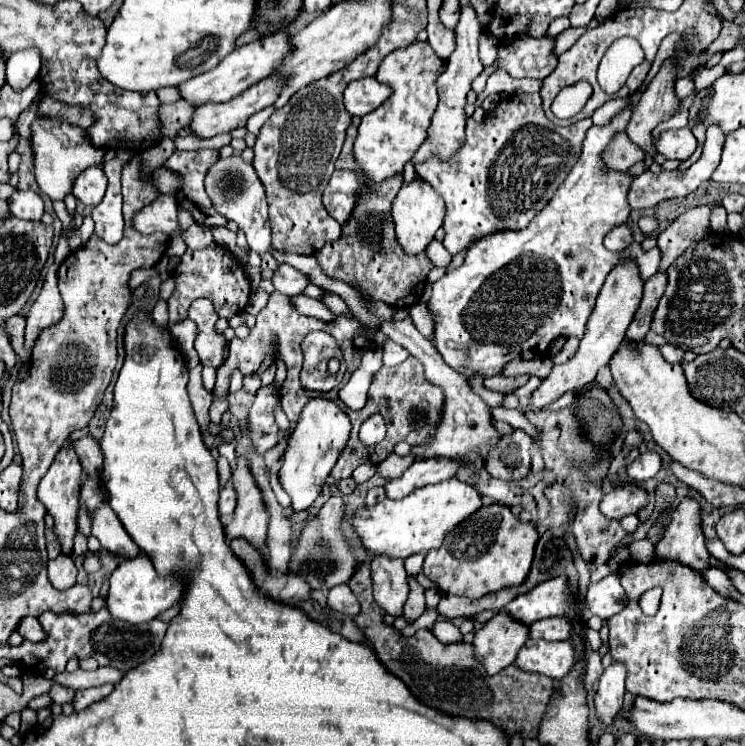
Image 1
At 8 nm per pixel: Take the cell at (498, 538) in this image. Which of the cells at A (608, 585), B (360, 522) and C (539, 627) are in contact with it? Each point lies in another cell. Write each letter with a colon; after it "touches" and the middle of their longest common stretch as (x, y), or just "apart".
A: apart
B: touches (454, 528)
C: apart

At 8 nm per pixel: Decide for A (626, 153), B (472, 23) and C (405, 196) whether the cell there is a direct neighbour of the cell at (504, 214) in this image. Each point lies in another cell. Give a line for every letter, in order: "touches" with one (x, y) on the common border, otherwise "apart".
A: apart
B: touches (453, 153)
C: touches (438, 193)

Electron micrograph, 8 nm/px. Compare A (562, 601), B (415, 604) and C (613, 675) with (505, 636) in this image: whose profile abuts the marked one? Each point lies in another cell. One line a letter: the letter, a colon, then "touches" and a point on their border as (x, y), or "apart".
A: touches (514, 618)
B: apart
C: apart

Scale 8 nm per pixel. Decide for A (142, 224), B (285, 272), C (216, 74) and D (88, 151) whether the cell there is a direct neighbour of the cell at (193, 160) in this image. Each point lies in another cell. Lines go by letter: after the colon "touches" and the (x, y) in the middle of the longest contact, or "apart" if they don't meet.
A: touches (175, 201)
B: apart
C: apart
D: apart

